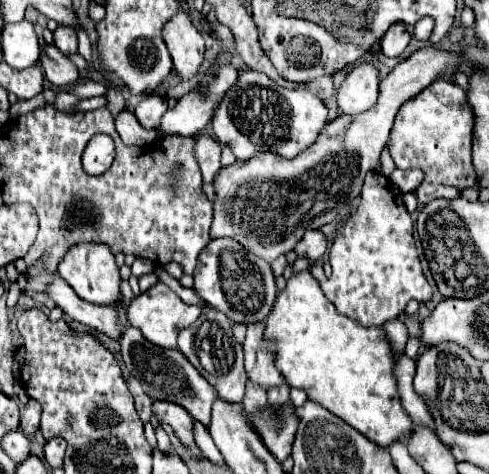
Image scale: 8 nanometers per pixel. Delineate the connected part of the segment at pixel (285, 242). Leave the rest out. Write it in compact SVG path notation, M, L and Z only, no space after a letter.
M421 48L421 50L413 52L409 58L405 58L403 62L399 62L387 74L387 78L381 80L379 98L373 108L369 108L367 112L357 114L357 116L339 114L335 120L325 124L321 138L317 138L317 142L313 142L313 146L309 146L305 152L297 154L291 160L279 158L277 154L263 152L245 162L237 160L235 164L221 168L213 182L213 186L217 190L217 200L213 204L215 216L213 216L213 226L211 226L211 238L229 236L229 238L237 240L239 244L243 244L249 252L261 256L267 262L273 262L277 256L293 250L293 246L301 240L303 232L317 230L317 228L333 222L337 218L337 214L343 208L347 208L351 200L355 200L359 196L365 174L371 170L377 170L379 156L389 140L391 126L393 126L393 120L395 120L401 104L407 102L409 98L413 98L415 94L419 94L423 88L427 88L435 78L447 74L447 70L457 68L459 60L461 58L457 54L449 54L449 52L435 50L435 48Z

